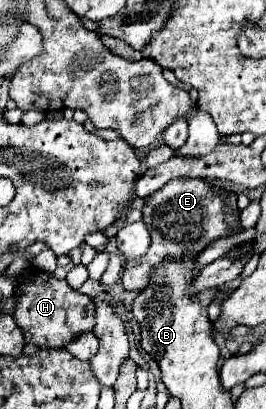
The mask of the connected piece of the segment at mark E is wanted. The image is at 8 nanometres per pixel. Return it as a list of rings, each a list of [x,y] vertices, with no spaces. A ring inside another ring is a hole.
[[[176,179],[158,189],[156,193],[144,199],[144,217],[152,245],[148,253],[140,261],[128,261],[122,271],[122,285],[126,291],[142,291],[150,283],[150,271],[160,267],[166,259],[170,261],[186,261],[198,257],[210,243],[218,239],[230,239],[240,235],[244,229],[240,227],[240,209],[236,205],[236,193],[224,191],[218,193],[206,179]],[[234,215],[236,223],[230,227],[226,217]]]

